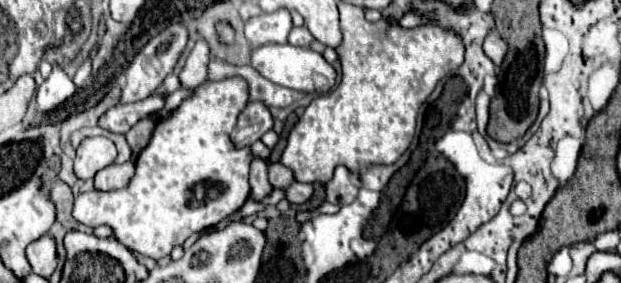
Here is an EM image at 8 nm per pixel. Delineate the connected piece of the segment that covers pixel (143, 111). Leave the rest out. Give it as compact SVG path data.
M151 95L139 103L131 105L115 105L101 119L99 125L113 133L127 133L139 119L145 119L165 107L167 95Z

